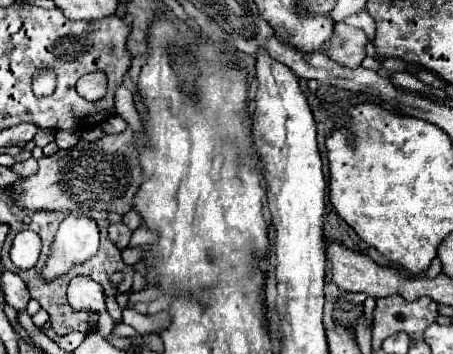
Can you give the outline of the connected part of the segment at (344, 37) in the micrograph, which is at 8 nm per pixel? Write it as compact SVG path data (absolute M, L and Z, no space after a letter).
M337 22L331 42L327 44L331 60L347 66L347 68L357 68L361 66L369 38L361 28L347 26L345 22Z

